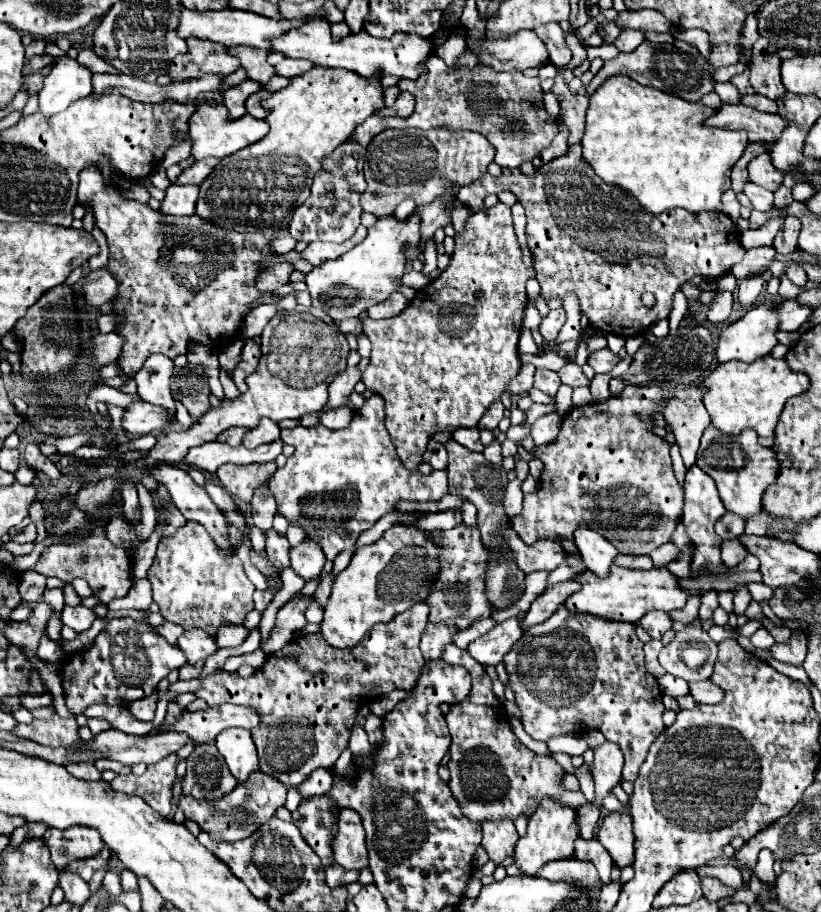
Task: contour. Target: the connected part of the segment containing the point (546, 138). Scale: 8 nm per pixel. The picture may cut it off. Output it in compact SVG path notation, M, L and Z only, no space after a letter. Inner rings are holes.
M430 56L424 62L426 72L416 80L402 78L398 82L400 92L410 92L416 98L416 108L408 118L380 118L370 116L362 126L354 130L354 140L366 144L386 128L394 128L392 120L398 120L398 128L448 128L448 130L472 130L488 138L496 148L496 164L502 168L518 168L524 162L532 162L540 150L544 150L558 134L558 118L550 116L544 108L540 78L528 78L520 70L496 72L484 64L474 68L448 68L442 58Z

